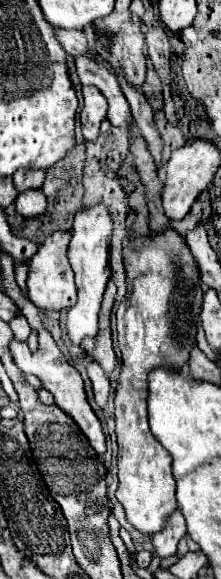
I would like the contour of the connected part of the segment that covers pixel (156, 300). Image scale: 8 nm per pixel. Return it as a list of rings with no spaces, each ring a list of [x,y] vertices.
[[[176,231],[164,235],[132,237],[124,249],[126,265],[126,299],[122,299],[118,319],[118,347],[122,351],[122,371],[116,389],[116,437],[118,437],[118,491],[116,499],[126,511],[126,519],[144,535],[164,529],[168,517],[178,509],[174,497],[174,477],[170,471],[172,457],[156,439],[152,439],[146,399],[148,373],[154,367],[182,369],[192,345],[196,345],[196,313],[202,305],[198,265],[190,255],[184,239]]]

